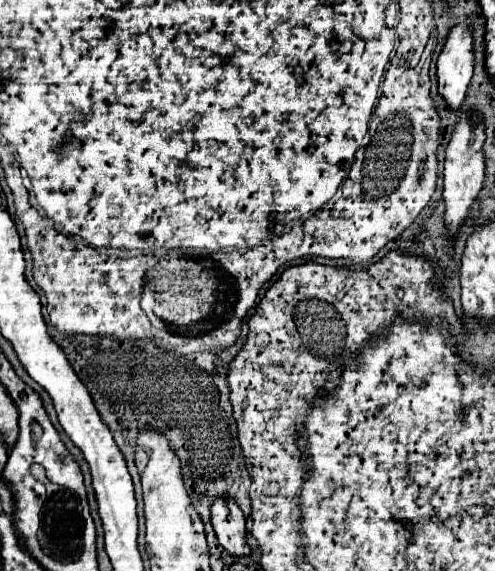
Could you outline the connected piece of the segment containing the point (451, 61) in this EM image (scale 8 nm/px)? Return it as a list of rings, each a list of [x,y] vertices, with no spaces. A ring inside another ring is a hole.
[[[454,25],[438,57],[438,93],[450,111],[464,103],[474,69],[472,33],[466,25]]]

